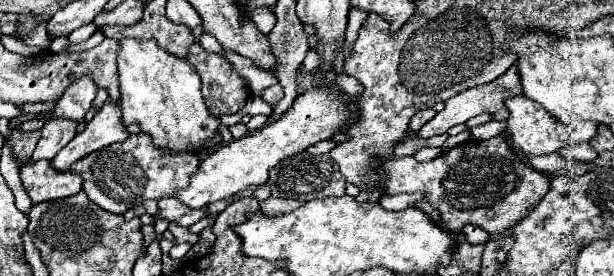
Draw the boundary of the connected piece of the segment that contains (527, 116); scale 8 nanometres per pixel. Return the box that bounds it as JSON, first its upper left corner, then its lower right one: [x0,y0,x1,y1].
[506,96,598,156]

